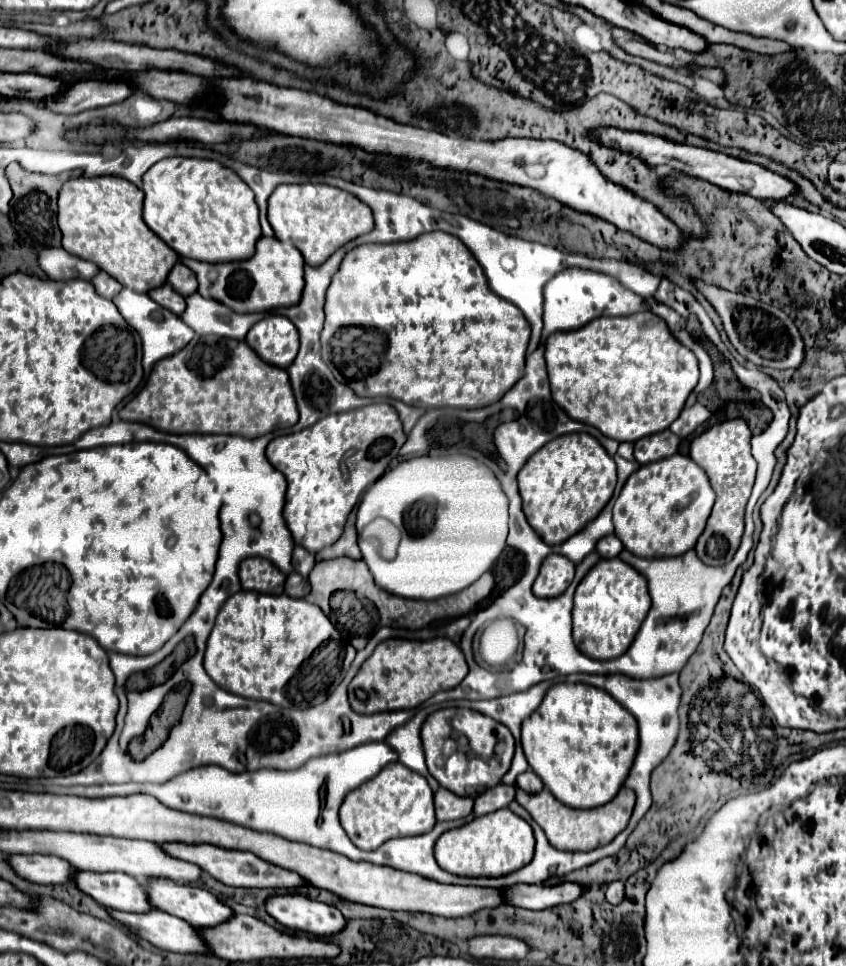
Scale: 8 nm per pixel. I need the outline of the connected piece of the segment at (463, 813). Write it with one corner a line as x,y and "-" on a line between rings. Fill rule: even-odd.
439,789
435,793
435,813
437,821
457,821
465,819
473,811
473,799
457,797
447,789

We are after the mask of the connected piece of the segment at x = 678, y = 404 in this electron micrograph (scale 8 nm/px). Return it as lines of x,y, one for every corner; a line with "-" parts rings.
651,311
633,313
629,317
599,317
577,331
553,333
545,343
545,361
553,399
571,419
593,425
615,441
629,443
669,427
679,417
689,393
699,381
695,353
681,345
667,323

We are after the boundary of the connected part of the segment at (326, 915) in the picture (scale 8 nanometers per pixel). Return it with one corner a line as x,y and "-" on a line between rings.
271,895
265,911
281,925
313,935
331,935
343,929
343,915
337,907
309,899
307,895

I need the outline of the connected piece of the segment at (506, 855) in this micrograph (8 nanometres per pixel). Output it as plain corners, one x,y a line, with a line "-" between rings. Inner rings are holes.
507,807
475,817
457,829
443,833
435,843
435,859
441,869
461,877
501,877
525,867
533,859
533,829

